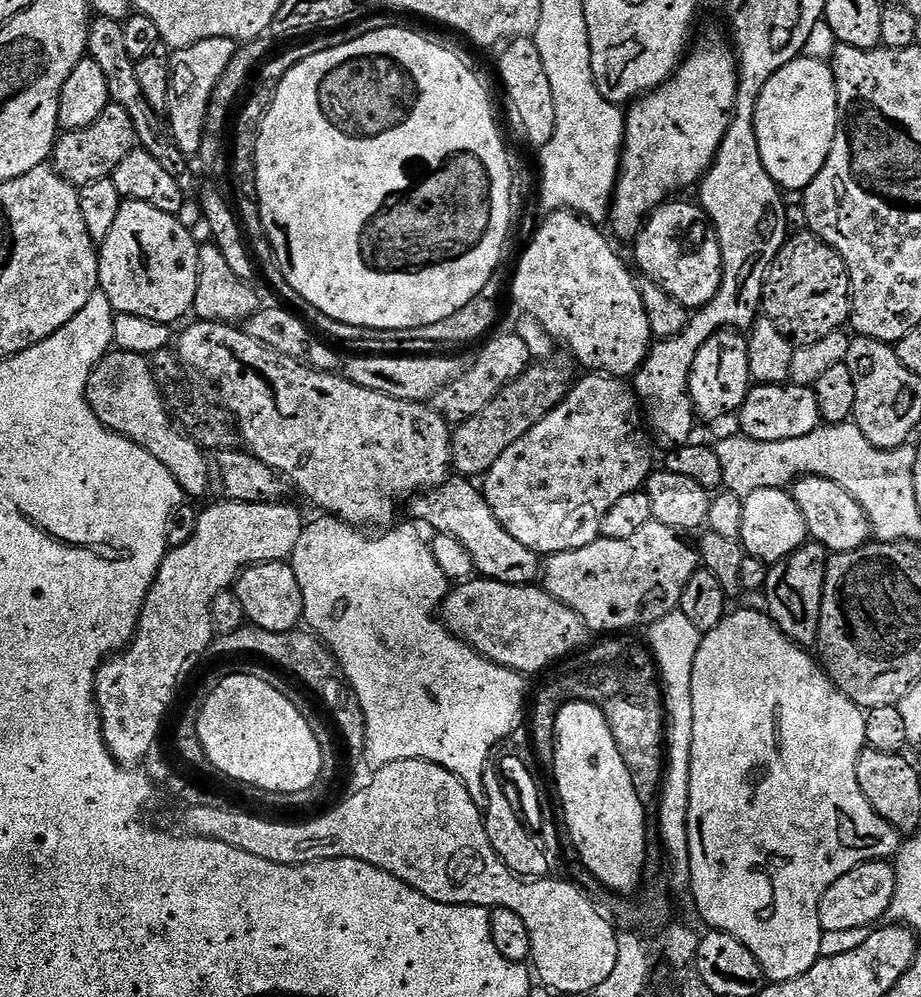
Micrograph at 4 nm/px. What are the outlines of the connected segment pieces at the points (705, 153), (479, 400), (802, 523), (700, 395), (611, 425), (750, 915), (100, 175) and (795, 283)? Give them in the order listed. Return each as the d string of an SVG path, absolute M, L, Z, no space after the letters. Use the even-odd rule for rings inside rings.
M708 36L705 40L697 39L691 45L690 51L685 55L681 65L672 73L669 80L664 83L661 88L654 92L648 93L647 96L635 101L627 109L624 118L624 154L620 158L620 178L616 181L616 191L610 201L610 221L612 220L612 228L621 236L622 239L628 242L635 241L640 234L640 229L644 227L645 219L652 215L661 204L665 203L675 192L680 192L683 188L699 185L703 180L705 172L712 167L716 162L716 155L722 146L722 142L726 138L728 128L732 125L732 117L736 110L736 95L740 89L740 73L738 71L738 61L733 45L727 39L715 40L714 37Z
M515 330L495 336L487 341L489 344L481 350L480 357L469 368L467 365L466 370L461 371L446 387L432 395L431 407L453 425L461 424L463 420L474 418L474 414L486 410L489 402L499 396L506 385L518 379L533 363L529 347L522 342Z
M759 488L754 494L744 497L742 506L742 534L739 541L745 553L756 560L765 560L765 565L777 564L782 558L794 554L802 545L809 543L806 518L793 498L791 491L782 488Z
M725 330L714 334L714 338L698 350L698 358L694 358L694 366L690 370L688 393L692 395L692 406L697 417L716 420L727 412L739 413L752 383L747 339L739 331Z
M607 374L585 376L588 376L585 380L577 379L569 387L567 398L553 412L546 414L546 418L542 418L542 422L538 422L538 426L534 426L534 430L530 430L525 436L518 438L518 442L514 442L514 446L510 446L510 450L506 450L506 454L502 454L502 458L498 458L498 462L494 462L494 466L482 480L482 491L486 502L490 506L490 510L494 510L494 518L498 518L498 522L504 527L506 534L510 534L510 538L518 538L518 542L522 542L522 546L530 546L530 550L541 554L578 550L582 546L590 546L594 541L601 539L602 518L606 518L606 514L610 514L610 506L614 506L614 502L618 502L618 498L626 498L626 494L641 491L645 487L648 477L654 471L654 465L652 465L654 441L646 427L646 421L636 399L635 391L629 385L627 388L624 385L627 383L623 379L613 378Z
M735 611L725 615L724 621L721 622L717 628L703 633L700 645L698 646L698 654L694 658L694 674L692 675L694 730L692 731L692 749L690 750L690 794L688 795L688 833L690 834L688 874L690 877L690 893L692 892L693 898L696 899L696 908L700 911L701 918L708 923L707 927L738 938L738 942L742 942L742 946L746 946L746 950L750 950L750 954L754 954L754 958L758 958L764 975L769 981L797 980L799 976L806 974L806 970L810 970L810 966L814 966L816 961L821 959L820 937L822 935L822 929L820 926L820 900L826 894L826 890L830 890L830 886L834 886L834 882L838 882L838 878L850 874L850 870L854 870L860 864L868 864L871 860L891 861L893 857L895 857L898 849L900 849L902 836L901 833L896 831L894 826L890 826L876 813L874 806L870 806L866 794L862 794L858 786L856 767L858 766L860 753L863 752L866 747L865 709L858 707L853 700L846 698L846 694L839 692L832 684L832 679L829 678L827 672L825 672L823 667L814 659L813 653L801 648L800 645L794 643L790 638L786 638L786 634L782 634L782 630L772 621L767 611L734 612Z
M109 102L106 110L102 110L102 114L98 114L98 118L90 122L90 126L79 128L76 132L64 132L57 139L50 164L64 180L69 180L77 189L82 189L90 182L111 178L114 170L118 170L122 158L126 158L126 154L130 154L137 147L134 118L126 114L126 106Z
M801 230L796 240L795 236L785 240L764 280L762 312L766 319L799 346L841 331L849 323L851 311L852 283L839 254L807 230Z

